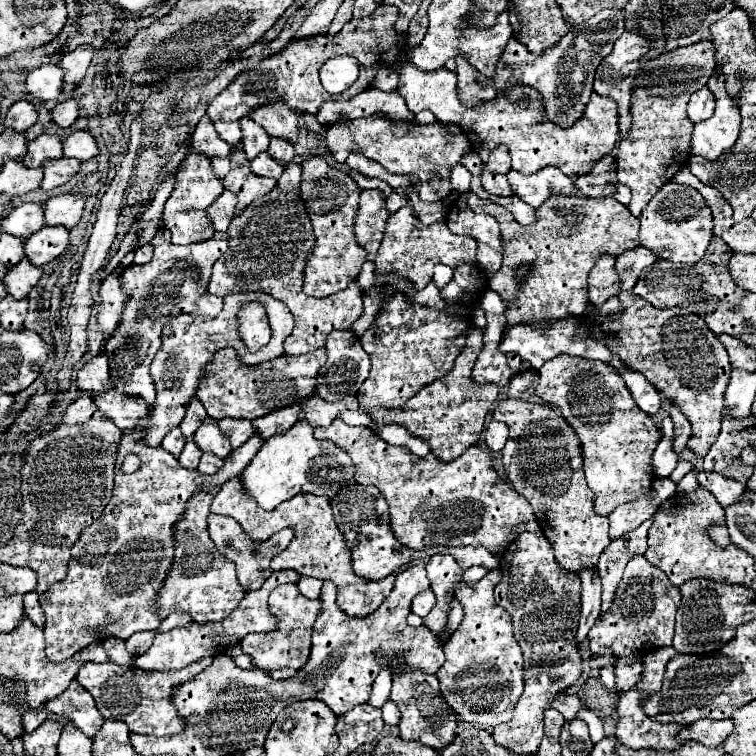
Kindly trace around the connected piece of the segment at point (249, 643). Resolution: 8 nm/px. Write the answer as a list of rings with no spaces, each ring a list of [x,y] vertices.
[[[283,584],[275,588],[269,596],[269,608],[271,612],[279,618],[279,626],[273,632],[267,634],[249,634],[239,642],[241,650],[253,658],[253,666],[269,672],[277,668],[295,668],[299,670],[307,658],[309,658],[309,648],[311,648],[311,630],[315,616],[319,614],[321,600],[315,598],[305,598],[295,584]]]

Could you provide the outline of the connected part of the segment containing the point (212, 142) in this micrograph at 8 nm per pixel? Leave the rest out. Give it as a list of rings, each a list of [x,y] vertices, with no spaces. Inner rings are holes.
[[[203,116],[201,122],[195,126],[195,132],[191,134],[191,152],[215,158],[215,156],[229,156],[231,148],[217,136],[211,120]]]

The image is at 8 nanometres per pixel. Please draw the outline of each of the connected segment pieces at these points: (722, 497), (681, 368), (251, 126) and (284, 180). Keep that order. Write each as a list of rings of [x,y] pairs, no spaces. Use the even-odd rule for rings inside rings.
[[[701,470],[699,476],[697,476],[697,480],[699,480],[699,486],[703,486],[705,490],[709,490],[723,508],[729,508],[731,504],[739,502],[743,498],[743,494],[745,494],[745,486],[743,484],[733,482],[733,480],[721,476],[717,472],[705,472],[705,470]]]
[[[631,290],[621,292],[621,302],[625,308],[625,314],[619,320],[613,322],[603,322],[599,326],[591,328],[591,334],[605,342],[627,366],[633,370],[641,372],[649,384],[657,388],[657,392],[671,400],[673,406],[677,406],[687,420],[691,422],[691,436],[689,436],[689,448],[703,458],[711,444],[717,440],[719,430],[721,430],[721,412],[723,412],[723,392],[731,376],[731,364],[727,358],[727,350],[719,342],[717,334],[711,332],[705,324],[705,320],[699,314],[689,312],[683,306],[673,306],[673,308],[655,308],[653,304],[647,304],[641,296],[635,296]]]
[[[243,118],[241,122],[241,132],[243,132],[243,150],[249,156],[249,160],[253,160],[259,152],[265,152],[269,146],[269,136],[267,132],[263,132],[263,128],[259,124],[255,124],[249,118]]]
[[[291,162],[283,176],[277,180],[277,186],[273,188],[273,192],[269,192],[265,196],[265,202],[253,206],[249,204],[241,214],[237,214],[231,220],[231,228],[227,230],[231,244],[227,250],[227,256],[221,256],[215,264],[213,264],[213,274],[207,286],[207,292],[211,292],[213,296],[227,296],[227,294],[235,294],[235,292],[245,292],[245,290],[259,290],[259,292],[269,292],[275,300],[281,300],[293,314],[295,318],[295,330],[285,339],[284,350],[287,355],[301,355],[317,348],[325,346],[325,338],[331,330],[347,330],[361,314],[363,310],[363,302],[361,302],[361,288],[357,282],[347,286],[347,316],[341,316],[341,306],[339,300],[329,300],[329,298],[311,298],[305,296],[301,292],[303,286],[303,264],[305,258],[311,252],[313,246],[313,238],[311,238],[311,220],[307,216],[307,210],[303,206],[301,194],[299,194],[299,180],[301,174],[293,174],[293,172],[301,172],[301,164]]]

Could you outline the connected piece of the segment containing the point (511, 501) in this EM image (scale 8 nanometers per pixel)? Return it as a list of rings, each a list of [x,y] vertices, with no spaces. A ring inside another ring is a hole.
[[[341,420],[327,428],[317,428],[315,436],[333,440],[349,452],[357,466],[355,480],[359,484],[375,484],[381,490],[389,504],[391,528],[397,540],[411,550],[441,544],[483,546],[491,554],[499,554],[519,524],[535,520],[531,504],[497,476],[491,452],[479,444],[467,448],[459,458],[443,462],[433,452],[419,458],[403,446],[381,440],[371,428],[347,426]]]

